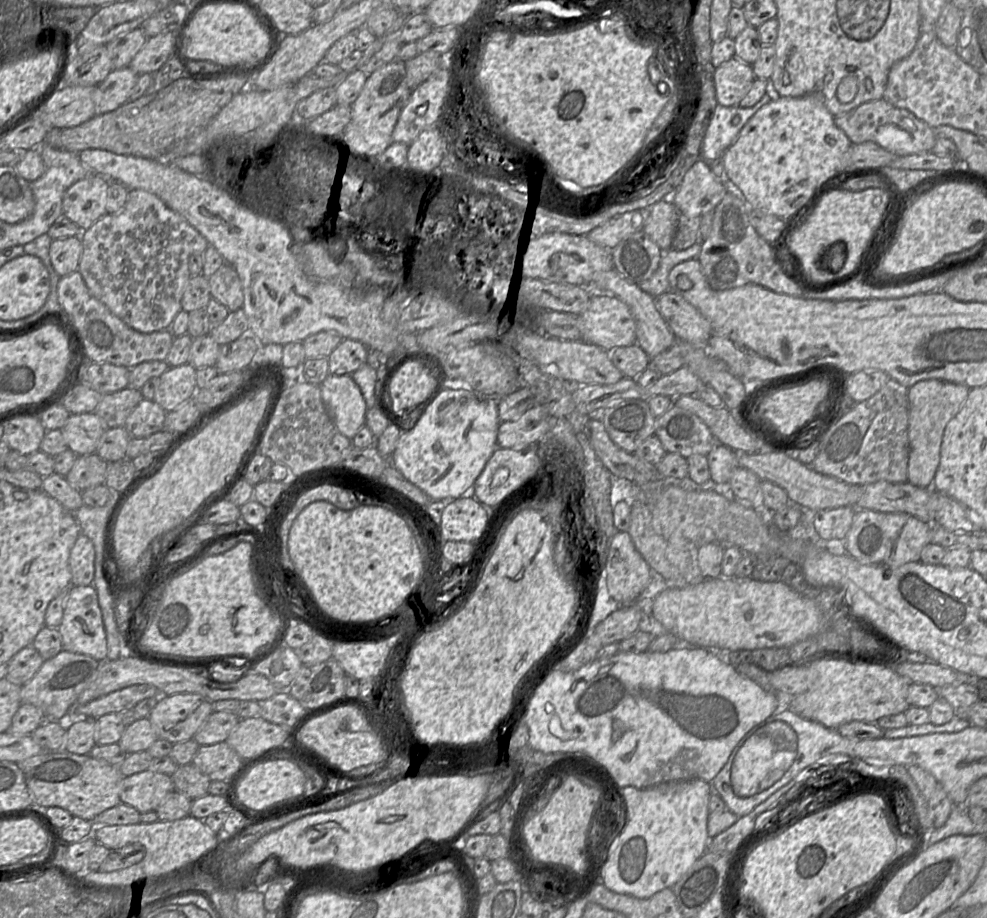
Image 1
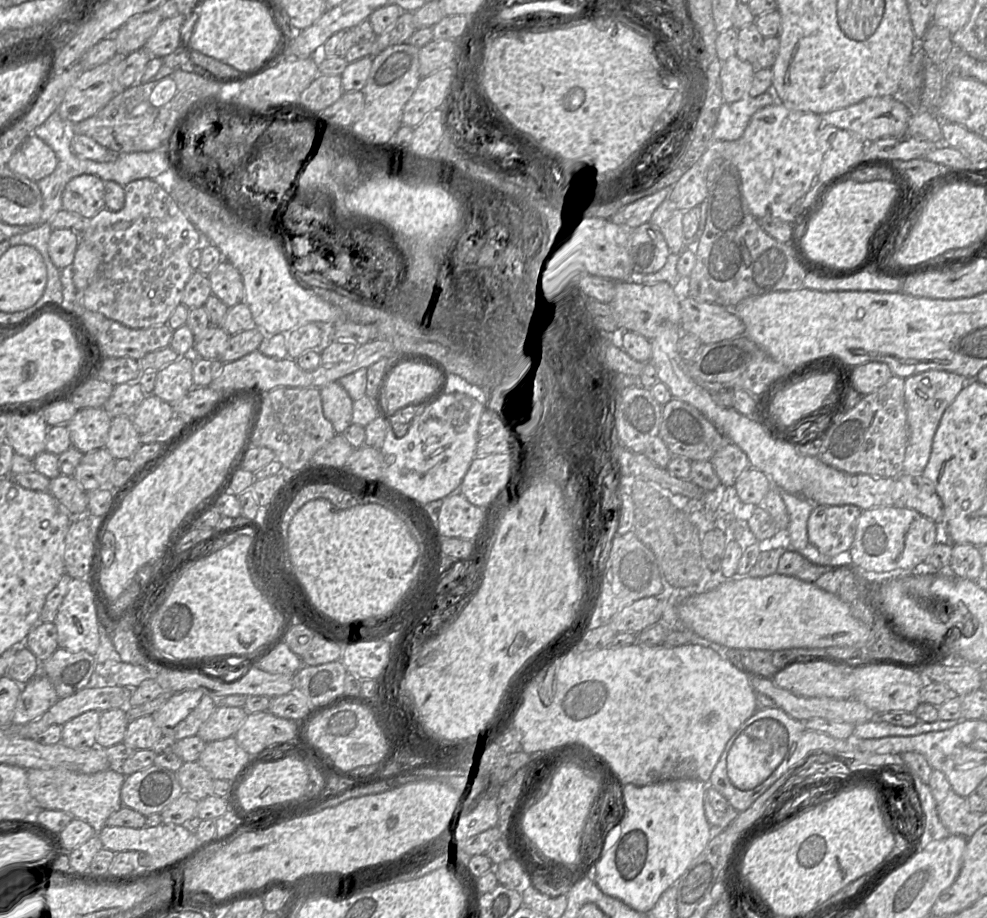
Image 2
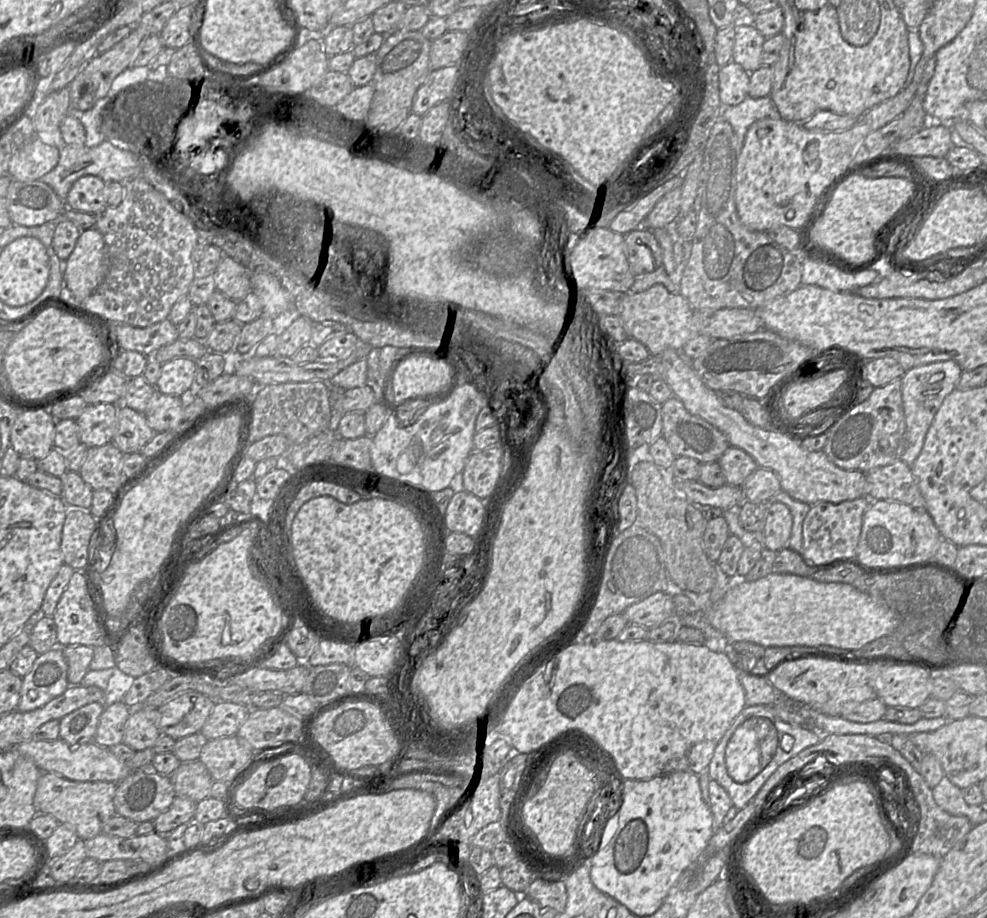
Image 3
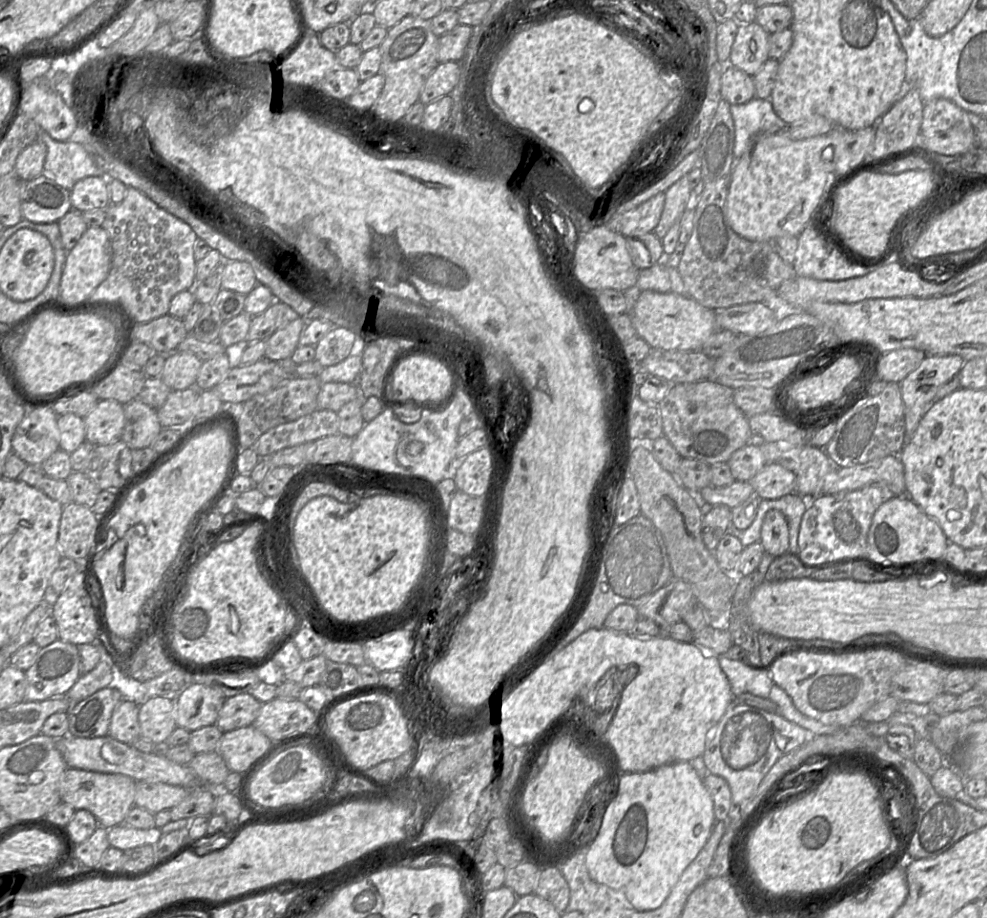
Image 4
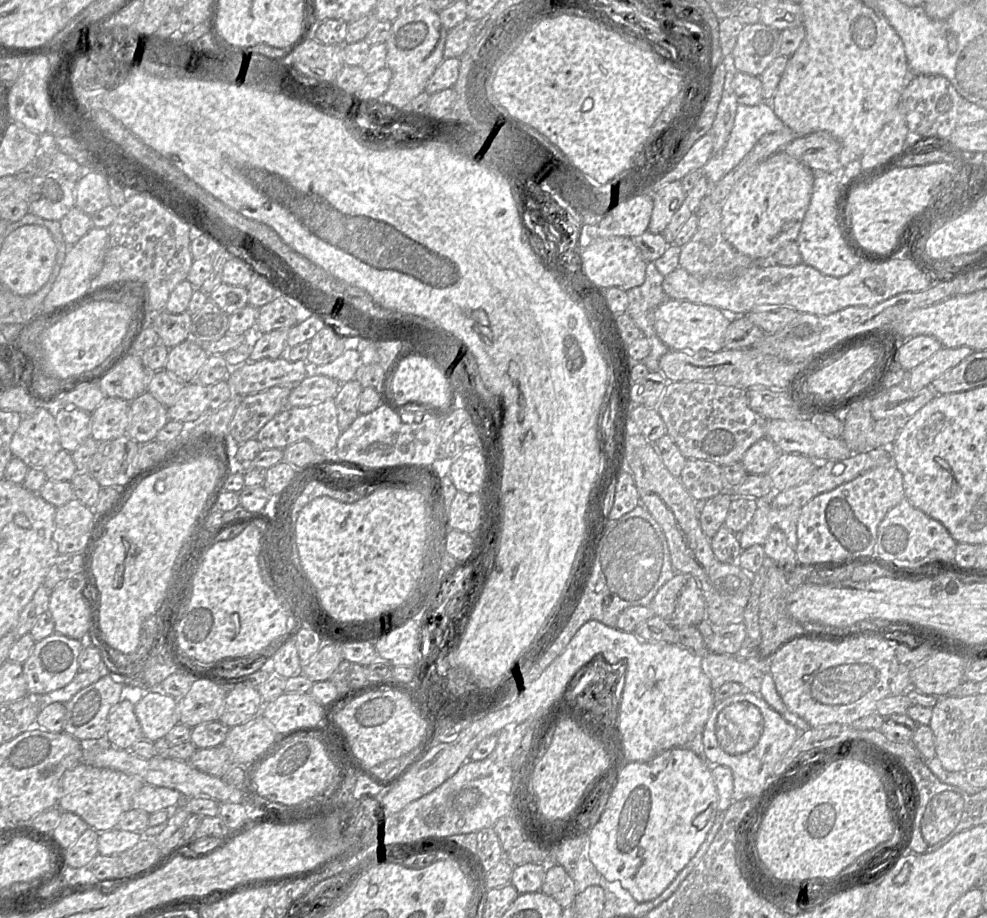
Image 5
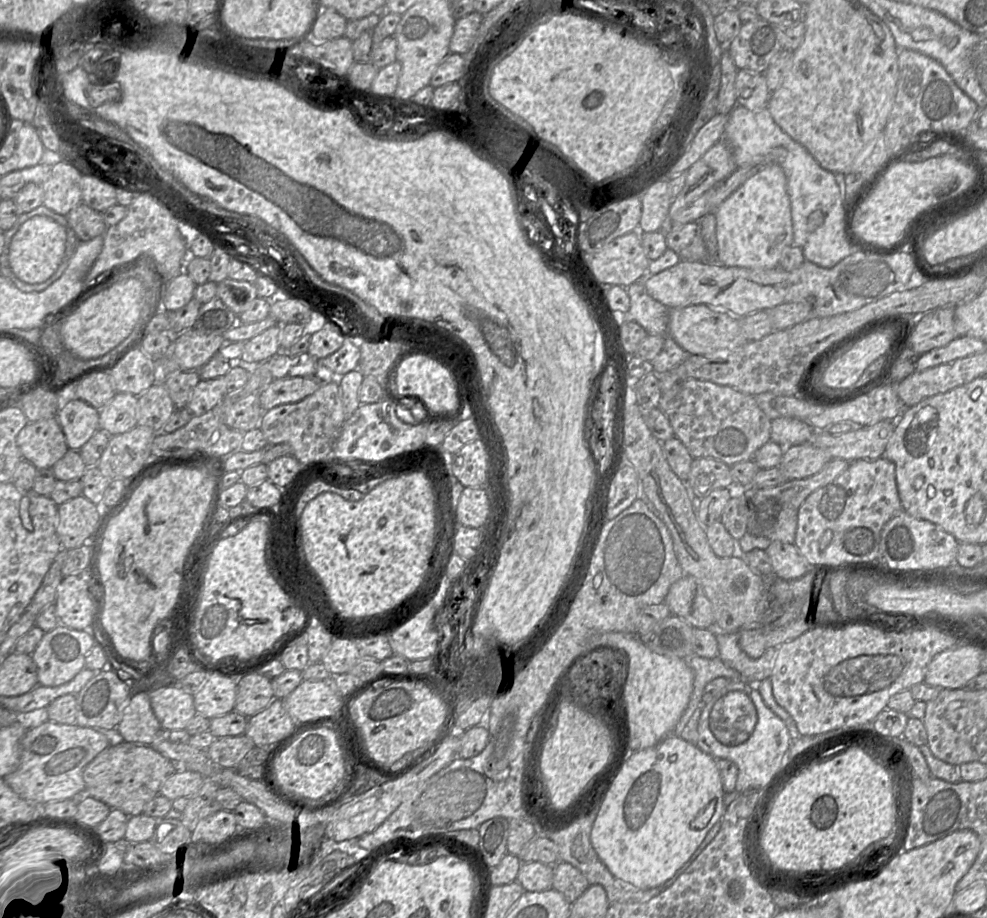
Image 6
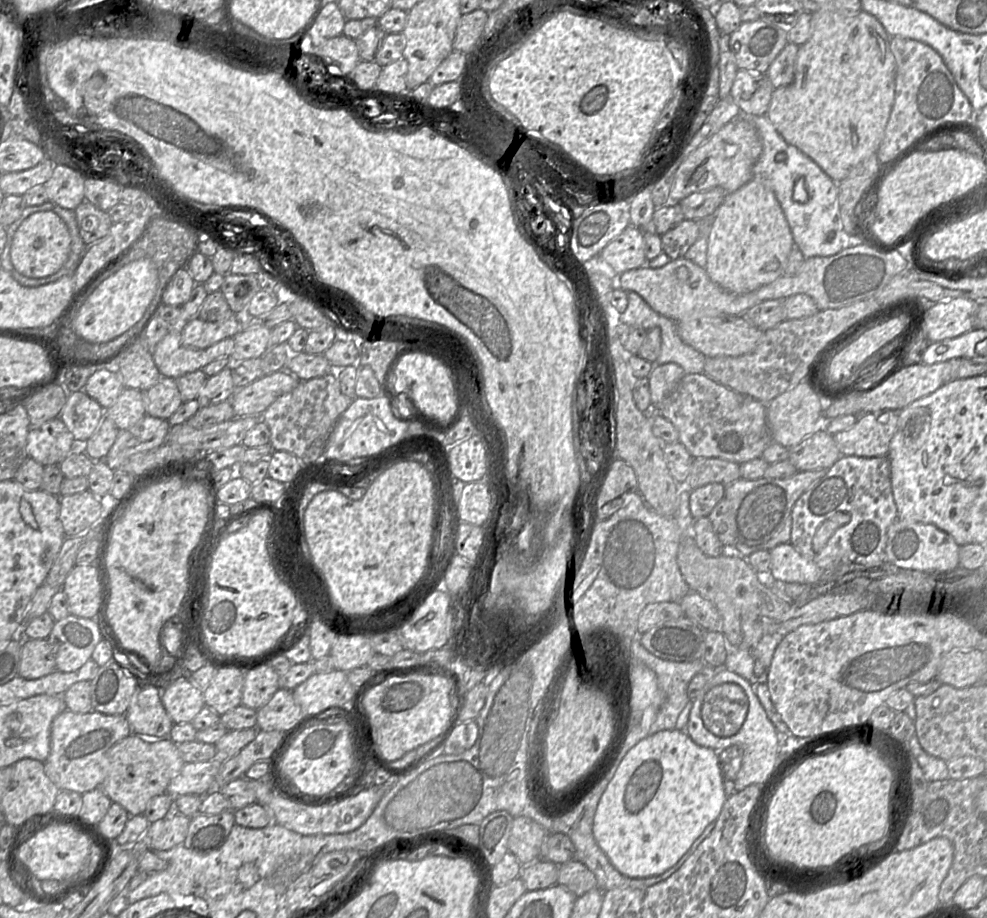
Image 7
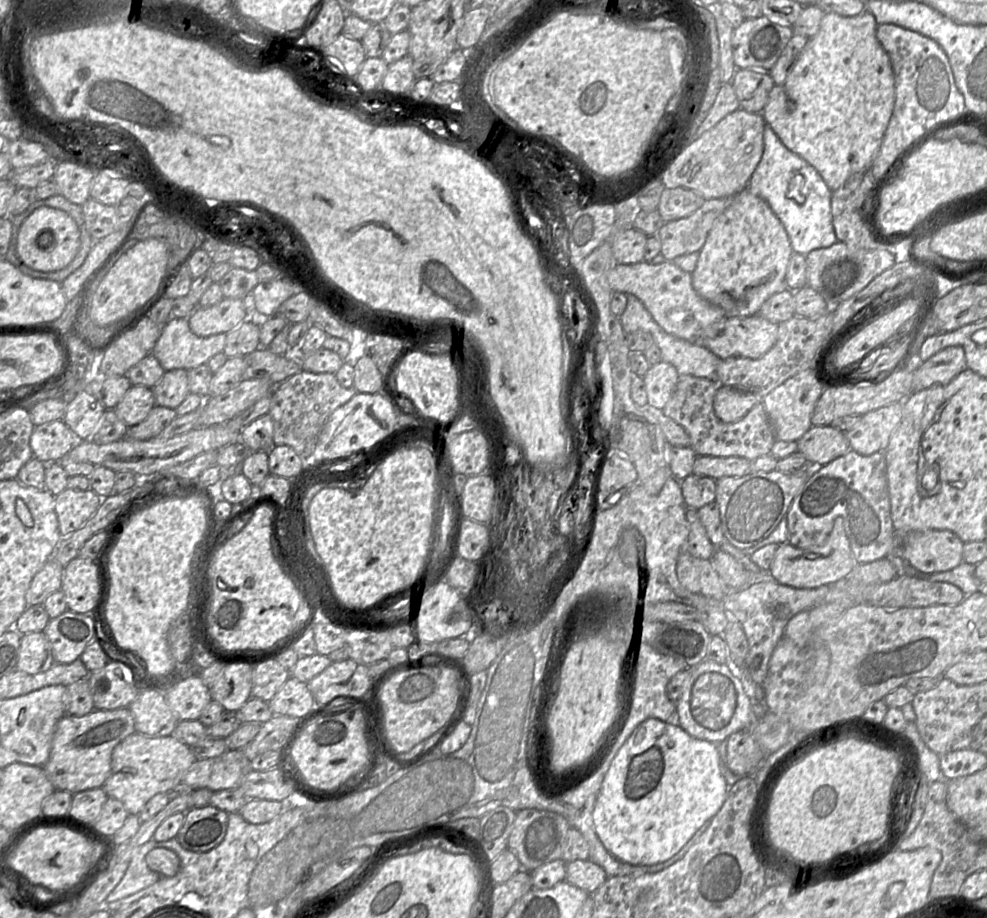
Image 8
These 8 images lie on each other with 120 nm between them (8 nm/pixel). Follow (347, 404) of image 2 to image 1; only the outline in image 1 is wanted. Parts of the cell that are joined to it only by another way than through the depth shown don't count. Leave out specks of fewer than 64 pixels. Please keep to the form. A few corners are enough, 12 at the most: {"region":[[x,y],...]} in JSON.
{"region":[[350,374],[319,385],[337,430],[353,439],[367,406]]}

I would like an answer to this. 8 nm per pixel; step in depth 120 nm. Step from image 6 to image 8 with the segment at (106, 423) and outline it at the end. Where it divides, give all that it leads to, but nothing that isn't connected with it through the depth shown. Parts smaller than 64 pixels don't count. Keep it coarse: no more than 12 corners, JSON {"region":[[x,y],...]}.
{"region":[[132,385],[114,410],[127,427],[154,406],[152,388]]}

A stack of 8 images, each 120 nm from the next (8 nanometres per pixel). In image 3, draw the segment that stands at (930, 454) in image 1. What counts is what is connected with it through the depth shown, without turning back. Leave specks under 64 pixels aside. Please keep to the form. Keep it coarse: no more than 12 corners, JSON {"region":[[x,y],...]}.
{"region":[[955,361],[902,376],[906,420],[900,457],[911,466],[963,368]]}

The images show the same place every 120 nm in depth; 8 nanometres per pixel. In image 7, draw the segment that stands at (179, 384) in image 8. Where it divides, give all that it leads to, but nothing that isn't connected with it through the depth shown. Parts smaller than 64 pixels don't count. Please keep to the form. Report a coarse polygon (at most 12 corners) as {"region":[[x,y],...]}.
{"region":[[176,381],[144,393],[146,415],[169,420],[183,403]]}

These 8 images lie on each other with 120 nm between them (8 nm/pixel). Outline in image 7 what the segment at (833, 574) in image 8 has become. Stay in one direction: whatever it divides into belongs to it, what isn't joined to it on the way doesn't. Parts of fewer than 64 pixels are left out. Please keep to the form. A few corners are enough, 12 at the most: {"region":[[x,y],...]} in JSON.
{"region":[[790,543],[770,550],[771,578],[814,584],[825,573]]}

